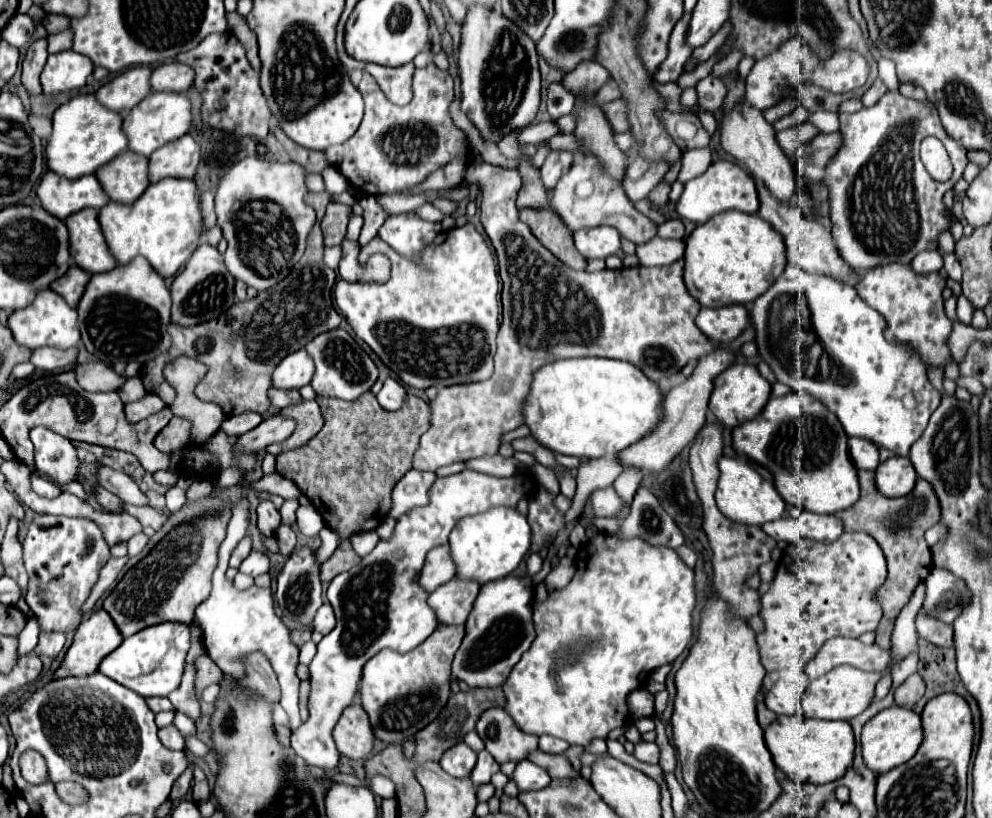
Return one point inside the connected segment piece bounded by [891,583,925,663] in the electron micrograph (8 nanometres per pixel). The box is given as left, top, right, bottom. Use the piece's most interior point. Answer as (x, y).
(904, 637)

